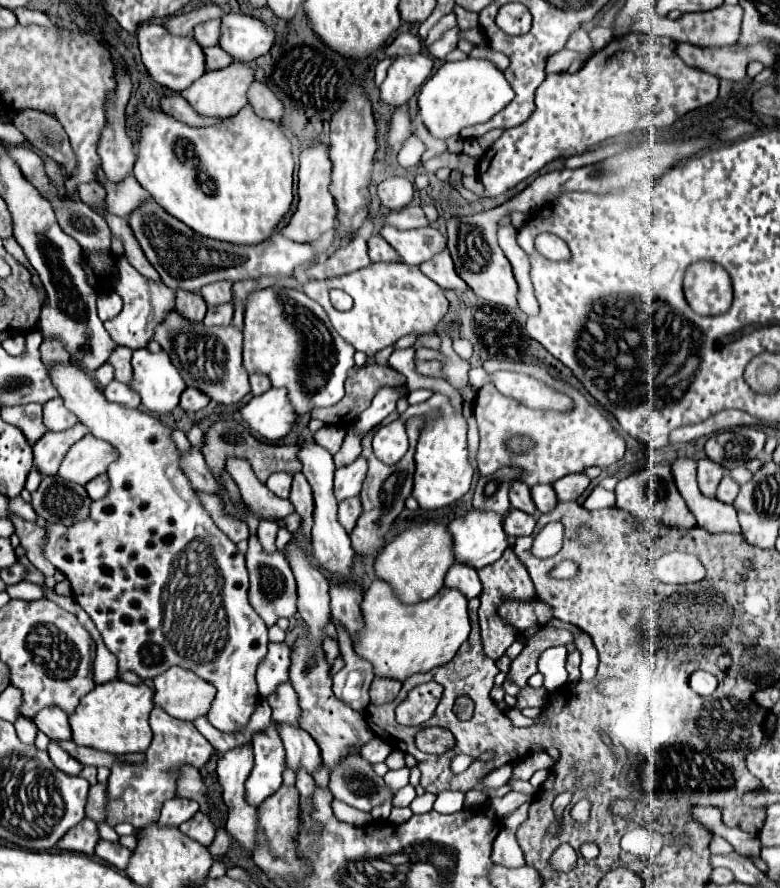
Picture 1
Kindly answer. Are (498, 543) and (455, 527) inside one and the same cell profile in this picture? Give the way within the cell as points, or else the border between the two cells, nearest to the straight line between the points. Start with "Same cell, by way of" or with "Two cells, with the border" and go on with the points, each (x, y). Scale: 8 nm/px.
Same cell, by way of (476, 534)

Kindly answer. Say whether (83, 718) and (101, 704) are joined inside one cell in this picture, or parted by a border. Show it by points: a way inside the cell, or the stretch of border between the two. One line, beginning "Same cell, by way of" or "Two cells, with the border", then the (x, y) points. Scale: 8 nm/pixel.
Same cell, by way of (91, 713)

